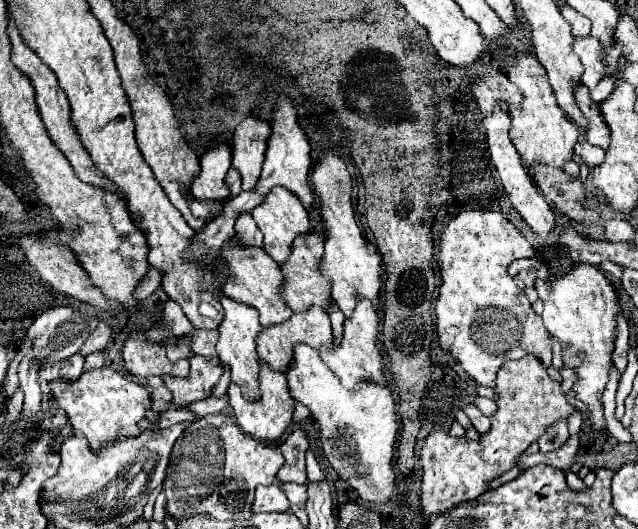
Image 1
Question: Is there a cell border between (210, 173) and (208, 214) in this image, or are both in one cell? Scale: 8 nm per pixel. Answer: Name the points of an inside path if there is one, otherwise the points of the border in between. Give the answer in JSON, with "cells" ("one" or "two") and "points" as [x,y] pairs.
{"cells":"two","points":[[189,196],[195,197],[197,200],[200,201],[216,201],[216,203],[218,203],[218,205],[221,206]]}

